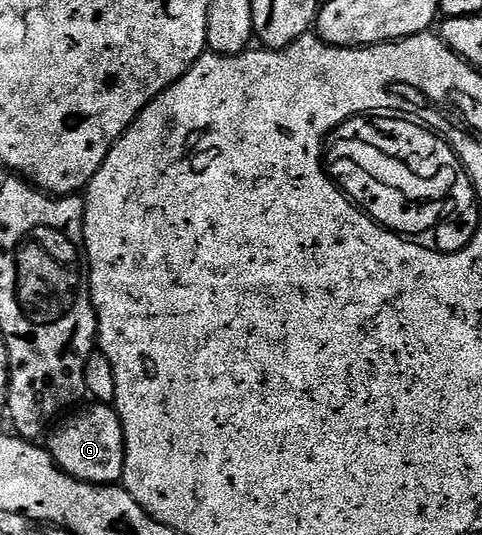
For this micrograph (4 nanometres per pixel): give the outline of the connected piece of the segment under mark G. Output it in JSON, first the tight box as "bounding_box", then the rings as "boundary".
{"bounding_box":[49,406,126,485],"boundary":[[[89,406],[83,411],[75,410],[73,414],[66,417],[71,417],[71,419],[63,418],[49,432],[50,456],[54,458],[59,469],[66,471],[74,479],[99,485],[117,484],[122,478],[124,457],[126,456],[126,446],[122,440],[122,422],[118,419],[118,412],[114,410],[113,406]]]}

